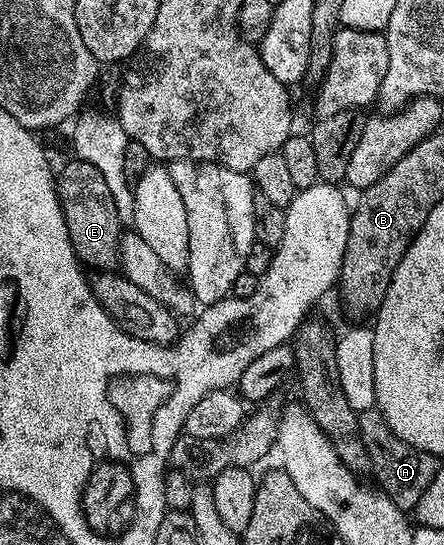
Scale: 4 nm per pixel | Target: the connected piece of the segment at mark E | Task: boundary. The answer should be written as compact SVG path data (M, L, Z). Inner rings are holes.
M77 158L71 161L55 177L57 198L64 214L65 226L68 228L69 241L74 253L85 267L97 271L111 271L118 263L119 238L123 233L119 211L115 199L108 189L104 174L91 163Z

